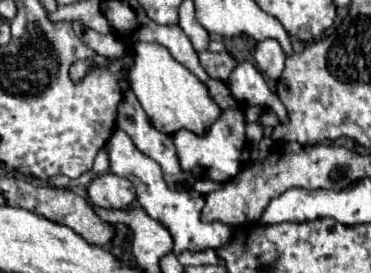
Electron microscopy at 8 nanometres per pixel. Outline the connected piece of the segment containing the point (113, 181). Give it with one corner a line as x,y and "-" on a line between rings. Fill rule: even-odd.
106,172
90,182
88,196
102,208
126,208
136,198
136,190
128,178

